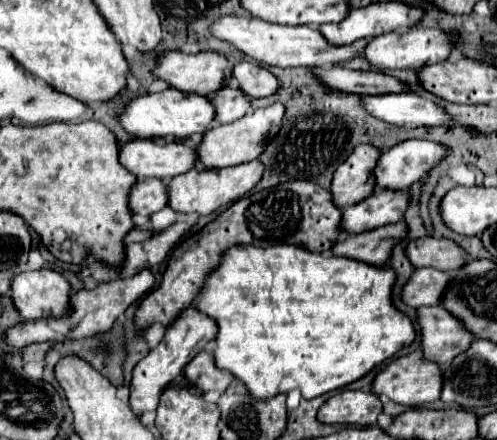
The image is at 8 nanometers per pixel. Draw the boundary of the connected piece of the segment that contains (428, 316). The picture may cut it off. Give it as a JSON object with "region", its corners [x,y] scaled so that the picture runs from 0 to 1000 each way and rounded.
{"region":[[[889,693],[841,698],[837,730],[845,739],[849,807],[881,830],[905,825],[950,780],[950,757],[934,752],[934,739]]]}

